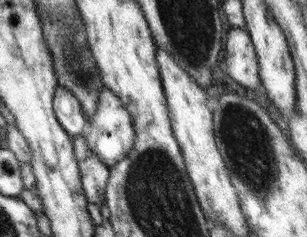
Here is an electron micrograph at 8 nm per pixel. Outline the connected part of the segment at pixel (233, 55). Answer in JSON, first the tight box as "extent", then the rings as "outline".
{"extent":[225,28,262,90],"outline":[[[231,28],[225,33],[225,66],[227,74],[251,90],[259,88],[262,82],[258,73],[259,63],[251,37],[246,29]]]}

